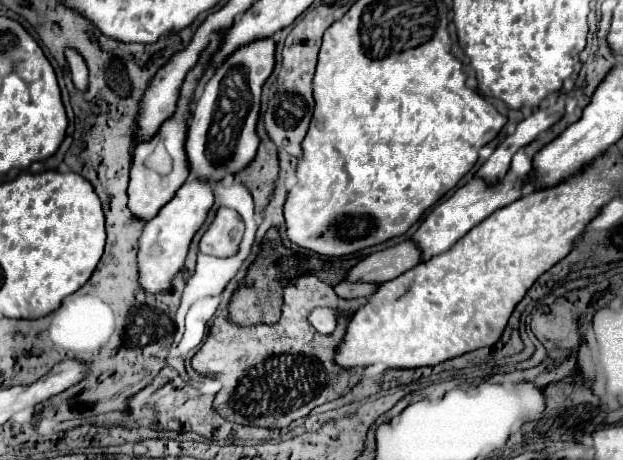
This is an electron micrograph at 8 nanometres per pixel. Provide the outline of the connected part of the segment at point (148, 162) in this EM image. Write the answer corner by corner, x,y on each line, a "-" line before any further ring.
220,38
212,40
210,46
204,50
204,54
202,54
200,62
196,64
196,68
186,76
186,80
182,84
176,114
162,124
160,132
148,144
140,144
136,148
136,152
134,152
134,160
132,160
132,168
130,168
130,186
128,186
128,208
130,208
132,216
136,220
140,220
140,222
150,222
160,212
160,208
172,200
172,196
176,194
176,188
180,188
190,176
186,150
184,150
186,126
188,126
188,118
190,118
190,106
192,106
194,94
196,94
198,80
202,78
208,62
210,62
210,58
212,58
212,54
216,52
218,46
220,46

